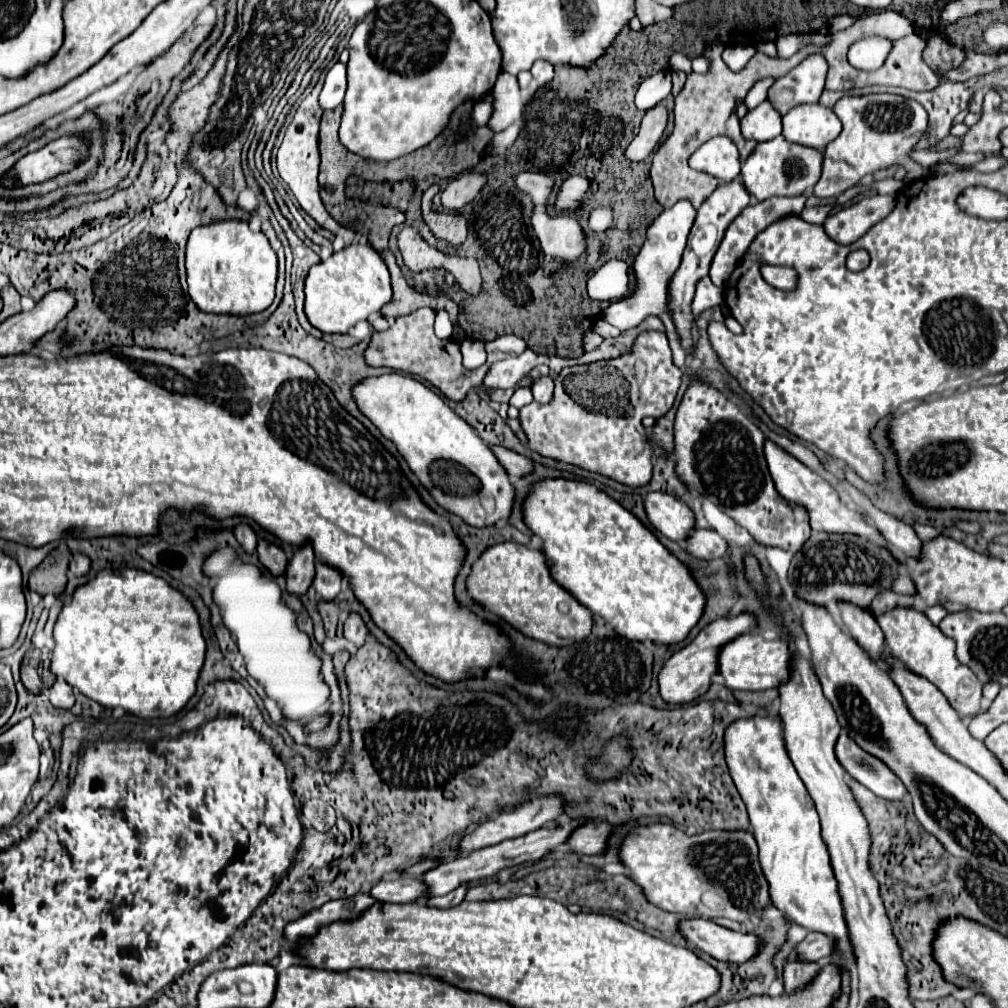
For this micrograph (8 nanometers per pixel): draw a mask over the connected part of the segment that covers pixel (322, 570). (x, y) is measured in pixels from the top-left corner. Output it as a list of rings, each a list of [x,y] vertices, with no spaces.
[[[318,563],[312,587],[316,589],[316,595],[320,601],[334,601],[342,587],[342,575],[340,575],[340,571],[336,571],[324,563]]]

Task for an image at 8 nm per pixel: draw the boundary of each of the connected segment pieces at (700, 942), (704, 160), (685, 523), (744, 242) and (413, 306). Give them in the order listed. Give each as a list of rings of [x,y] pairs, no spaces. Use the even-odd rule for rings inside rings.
[[[702,917],[680,921],[678,931],[696,949],[702,949],[714,959],[728,963],[742,963],[750,959],[758,953],[760,945],[760,941],[750,933],[736,933]]]
[[[714,137],[692,153],[690,167],[716,177],[718,181],[730,181],[730,177],[740,173],[738,149],[728,137]]]
[[[648,493],[646,501],[646,515],[650,523],[668,539],[682,543],[690,537],[692,529],[696,527],[694,513],[688,505],[678,501],[666,493]]]
[[[800,195],[800,197],[774,197],[774,199],[768,199],[768,201],[757,202],[756,204],[747,206],[738,219],[734,219],[734,223],[726,229],[726,235],[712,259],[712,265],[710,265],[710,279],[714,285],[722,287],[726,283],[726,279],[730,277],[730,273],[734,271],[734,267],[742,261],[744,253],[748,251],[750,243],[754,241],[754,235],[758,235],[758,231],[764,231],[770,223],[778,221],[780,217],[786,217],[786,215],[800,215],[800,211],[804,209],[804,201],[806,197]]]
[[[390,263],[388,267],[390,275],[392,275],[392,301],[382,307],[382,315],[392,323],[394,319],[406,315],[406,313],[412,313],[420,307],[430,307],[434,309],[434,305],[444,305],[448,297],[444,295],[438,295],[438,297],[430,297],[430,295],[422,295],[418,291],[414,291],[412,287],[408,287],[406,279],[402,277],[400,271],[394,271],[394,263]]]

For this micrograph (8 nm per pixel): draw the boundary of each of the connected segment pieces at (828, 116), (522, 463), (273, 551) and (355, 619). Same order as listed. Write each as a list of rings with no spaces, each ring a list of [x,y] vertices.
[[[806,103],[794,107],[788,115],[782,117],[782,135],[790,143],[806,145],[822,151],[828,143],[832,143],[840,135],[840,119],[832,109],[822,107],[820,103]]]
[[[492,447],[492,451],[496,453],[498,461],[504,465],[504,469],[508,471],[508,475],[514,475],[514,477],[526,477],[534,471],[534,463],[510,449],[504,449],[504,447]]]
[[[260,539],[260,541],[258,541],[258,559],[260,559],[260,563],[262,563],[274,577],[284,575],[288,557],[286,557],[286,553],[284,553],[278,545],[270,545],[270,543],[266,543],[266,541]]]
[[[350,613],[344,623],[346,641],[350,641],[354,647],[362,647],[366,635],[368,635],[368,631],[366,631],[366,625],[362,623],[362,619],[356,613]]]

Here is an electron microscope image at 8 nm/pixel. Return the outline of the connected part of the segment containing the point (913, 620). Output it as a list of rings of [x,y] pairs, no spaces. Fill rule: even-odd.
[[[892,609],[880,617],[876,617],[878,625],[884,631],[886,637],[886,647],[888,651],[902,661],[902,665],[910,671],[914,671],[916,675],[922,675],[924,679],[928,679],[930,683],[934,683],[950,701],[950,705],[958,711],[958,715],[964,721],[974,719],[980,711],[982,711],[982,683],[978,681],[978,677],[974,675],[974,671],[970,671],[970,667],[964,667],[962,663],[958,663],[956,655],[954,655],[954,641],[950,637],[946,637],[936,625],[930,623],[930,619],[916,611],[916,609]]]

